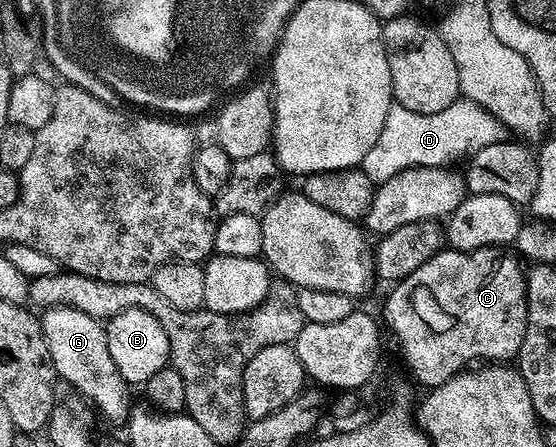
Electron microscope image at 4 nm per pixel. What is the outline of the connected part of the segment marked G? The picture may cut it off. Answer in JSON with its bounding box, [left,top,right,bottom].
[40,307,135,424]

